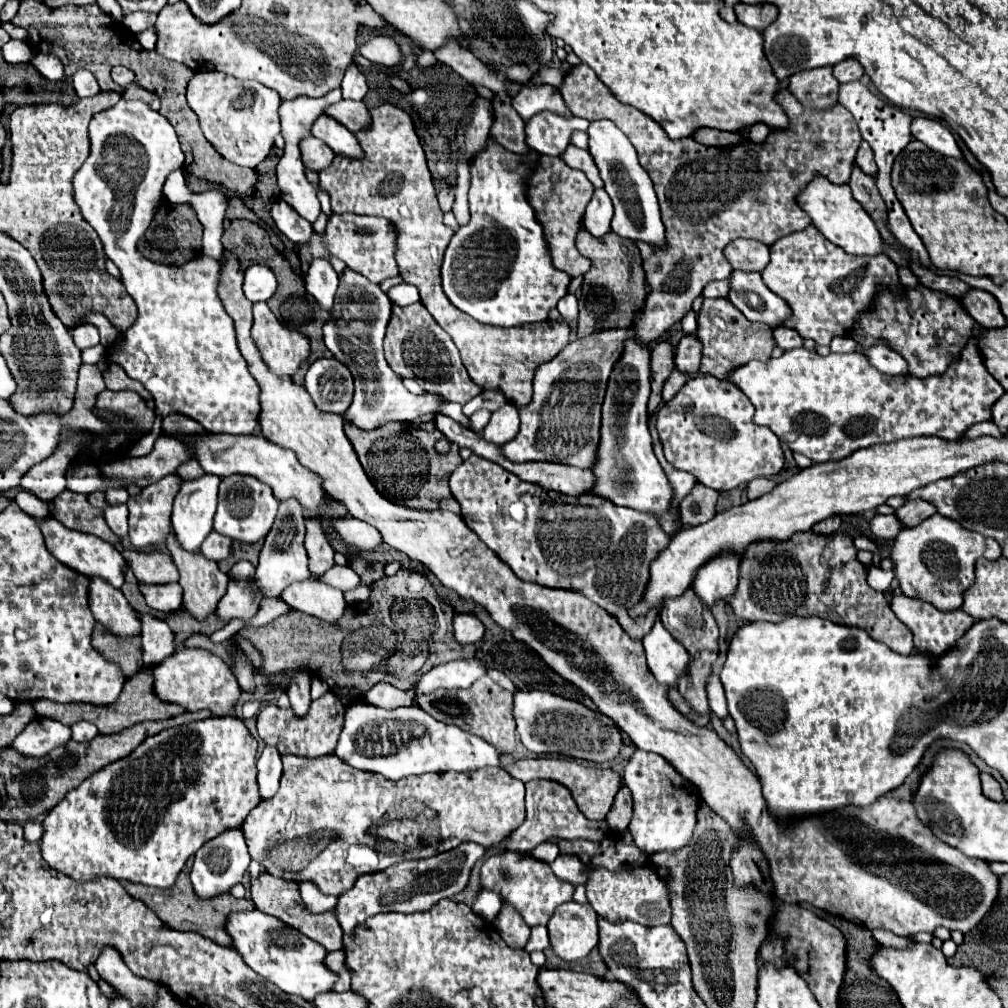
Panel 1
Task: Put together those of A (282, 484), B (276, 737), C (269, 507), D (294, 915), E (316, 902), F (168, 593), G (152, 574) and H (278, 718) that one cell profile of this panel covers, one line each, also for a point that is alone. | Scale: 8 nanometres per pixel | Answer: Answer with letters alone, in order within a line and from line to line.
A
B H
C
D
E
F
G

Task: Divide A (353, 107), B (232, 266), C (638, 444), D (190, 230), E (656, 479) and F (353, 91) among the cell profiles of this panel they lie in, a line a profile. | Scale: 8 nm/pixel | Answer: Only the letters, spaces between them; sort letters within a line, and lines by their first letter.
A
B
C E
D
F

